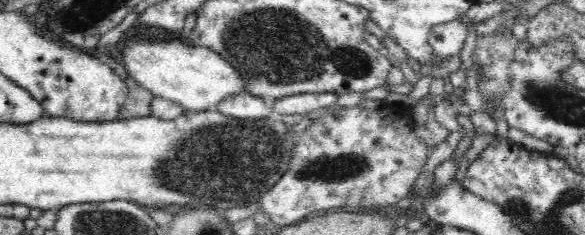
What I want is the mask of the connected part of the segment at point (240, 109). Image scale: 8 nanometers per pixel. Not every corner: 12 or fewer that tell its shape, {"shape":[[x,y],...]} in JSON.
{"shape":[[248,92],[222,100],[217,111],[242,120],[273,116],[268,100]]}

